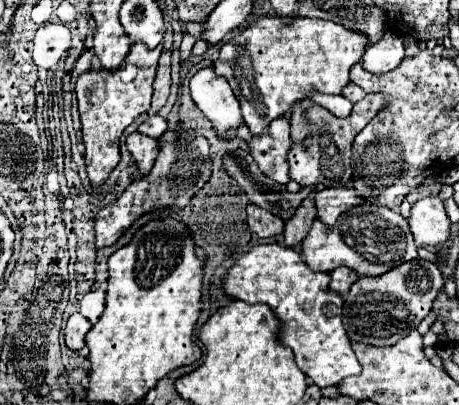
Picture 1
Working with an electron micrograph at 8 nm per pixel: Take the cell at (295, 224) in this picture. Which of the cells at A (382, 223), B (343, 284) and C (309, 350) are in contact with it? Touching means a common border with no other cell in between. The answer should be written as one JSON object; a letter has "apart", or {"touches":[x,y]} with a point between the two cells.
{"A":{"touches":[306,235]},"B":"apart","C":{"touches":[290,247]}}

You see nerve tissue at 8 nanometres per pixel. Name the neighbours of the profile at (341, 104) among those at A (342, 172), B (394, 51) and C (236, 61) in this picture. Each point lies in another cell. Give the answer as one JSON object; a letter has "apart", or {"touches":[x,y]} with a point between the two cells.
{"A":{"touches":[332,112]},"B":"apart","C":{"touches":[324,93]}}

